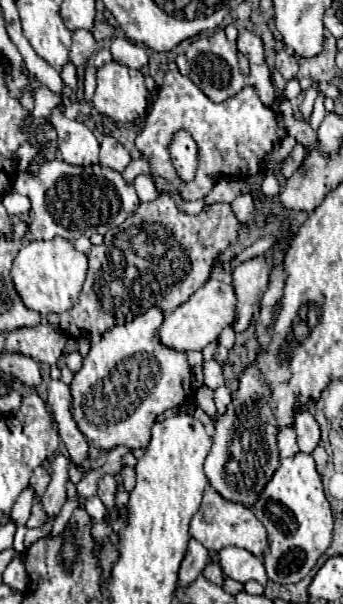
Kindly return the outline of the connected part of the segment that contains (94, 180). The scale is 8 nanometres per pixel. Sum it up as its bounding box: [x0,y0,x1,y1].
[16,160,140,240]

